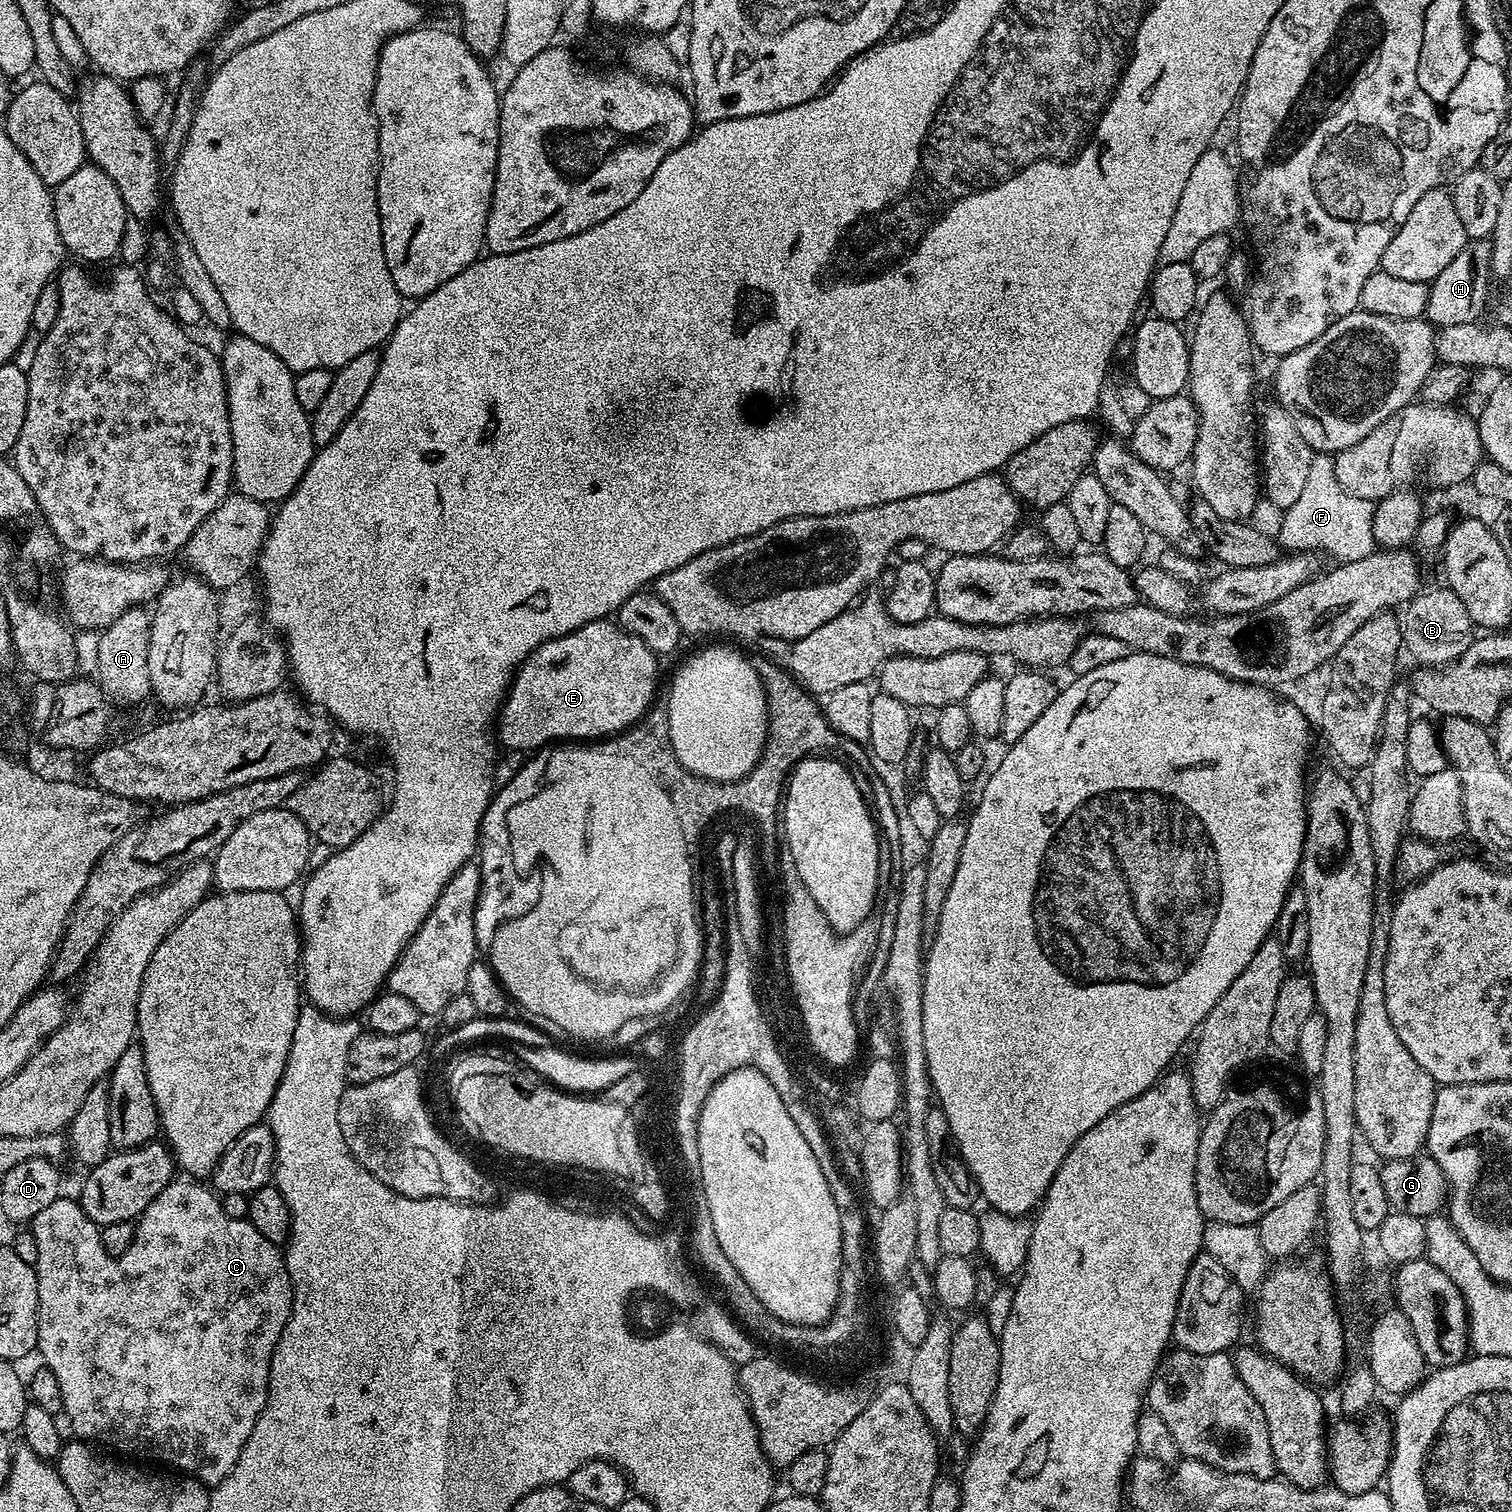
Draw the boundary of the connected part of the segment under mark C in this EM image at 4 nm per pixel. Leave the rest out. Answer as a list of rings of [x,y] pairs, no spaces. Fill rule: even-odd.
[[[173,1178],[162,1194],[146,1206],[134,1225],[133,1242],[129,1249],[121,1256],[111,1256],[100,1237],[101,1225],[86,1218],[77,1202],[62,1199],[50,1202],[46,1210],[41,1210],[30,1221],[34,1242],[38,1242],[38,1262],[34,1265],[38,1278],[38,1356],[44,1359],[41,1360],[43,1367],[49,1368],[54,1378],[58,1378],[64,1403],[63,1415],[68,1416],[76,1431],[73,1433],[79,1439],[103,1446],[124,1458],[149,1456],[152,1460],[173,1464],[177,1473],[187,1474],[205,1486],[215,1486],[226,1478],[226,1474],[230,1474],[230,1470],[234,1470],[238,1454],[242,1454],[250,1438],[250,1430],[254,1430],[254,1422],[258,1422],[266,1406],[270,1362],[276,1355],[286,1322],[292,1316],[292,1273],[284,1261],[284,1252],[277,1245],[262,1238],[248,1219],[227,1216],[220,1205],[220,1196],[207,1183],[196,1178]]]

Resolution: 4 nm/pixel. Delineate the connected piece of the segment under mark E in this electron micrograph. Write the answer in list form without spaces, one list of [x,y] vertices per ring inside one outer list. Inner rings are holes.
[[[611,619],[595,620],[562,638],[554,638],[542,646],[538,646],[527,658],[516,672],[515,678],[508,690],[508,695],[504,697],[504,703],[498,713],[498,740],[501,745],[513,748],[516,752],[524,752],[527,748],[540,748],[543,744],[548,744],[551,740],[560,740],[556,742],[592,742],[597,738],[607,738],[613,734],[619,734],[626,728],[631,728],[636,721],[644,717],[645,712],[653,707],[652,695],[656,692],[656,663],[658,657],[656,653],[651,652],[642,642],[642,638],[634,638],[619,623]]]

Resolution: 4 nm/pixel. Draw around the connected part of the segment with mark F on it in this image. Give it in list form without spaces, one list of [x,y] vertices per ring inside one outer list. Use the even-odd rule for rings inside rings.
[[[1315,453],[1301,496],[1293,506],[1283,511],[1284,518],[1276,541],[1281,549],[1288,552],[1326,552],[1339,563],[1358,561],[1368,557],[1376,548],[1373,538],[1374,512],[1373,501],[1350,495],[1338,482],[1337,475],[1333,473],[1333,457],[1329,453]]]

